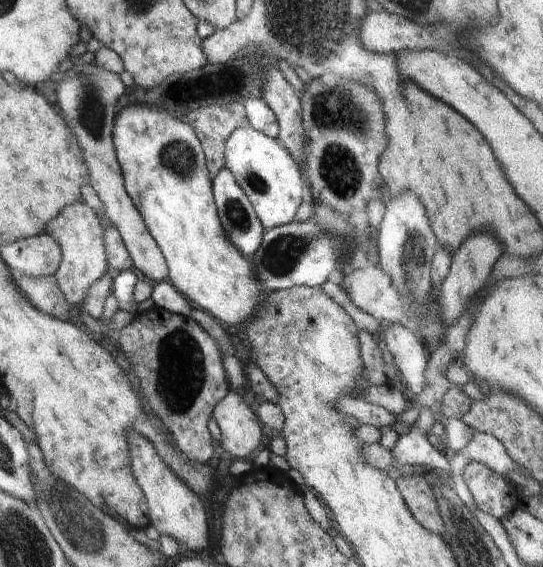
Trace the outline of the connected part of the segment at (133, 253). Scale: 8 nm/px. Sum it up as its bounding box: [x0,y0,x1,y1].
[56,53,169,284]

